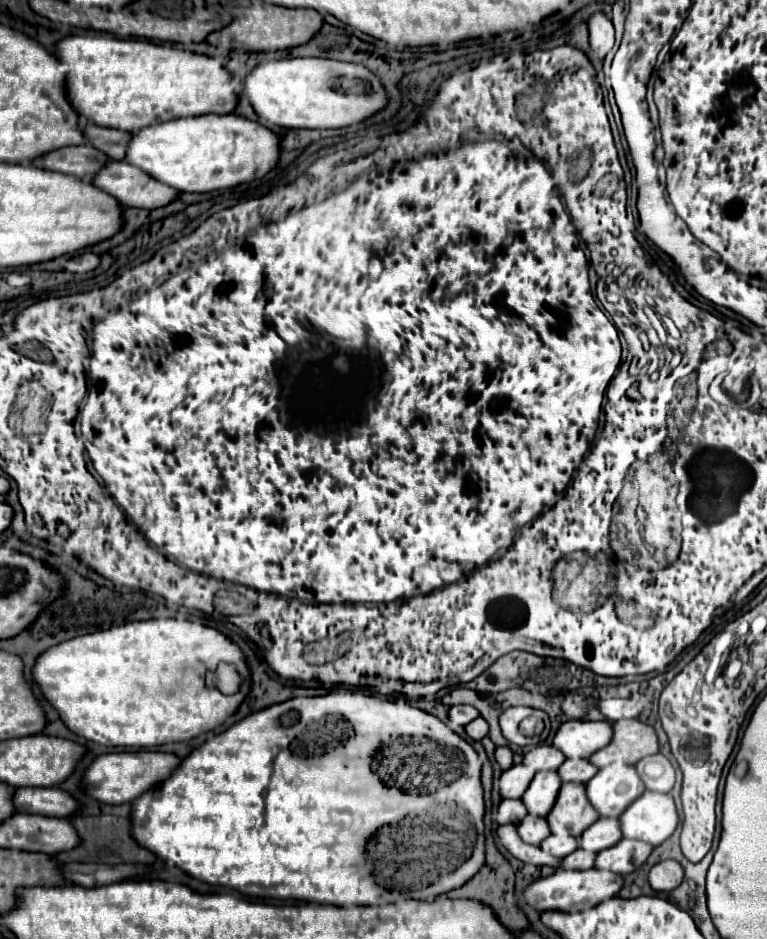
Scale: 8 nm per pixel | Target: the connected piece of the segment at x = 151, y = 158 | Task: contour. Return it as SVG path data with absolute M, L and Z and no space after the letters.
M235 114L175 118L131 132L125 160L179 192L211 192L263 178L279 158L279 138Z

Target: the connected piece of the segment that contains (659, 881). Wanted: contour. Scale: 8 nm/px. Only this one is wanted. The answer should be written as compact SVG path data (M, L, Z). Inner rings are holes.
M663 860L663 862L659 862L651 868L647 880L649 880L649 886L653 890L669 892L669 890L675 890L681 884L683 868L675 860Z

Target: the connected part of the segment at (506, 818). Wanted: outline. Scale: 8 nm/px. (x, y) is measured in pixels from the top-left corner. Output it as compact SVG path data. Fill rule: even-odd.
M503 800L497 808L497 824L519 824L527 816L521 800Z

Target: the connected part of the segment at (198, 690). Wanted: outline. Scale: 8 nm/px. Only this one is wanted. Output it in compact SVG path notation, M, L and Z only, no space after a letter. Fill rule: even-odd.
M159 618L127 622L51 646L35 660L31 676L41 688L43 698L57 710L59 718L73 734L103 746L147 748L167 742L191 740L203 734L203 730L221 726L227 716L231 716L239 708L250 690L250 687L245 687L247 682L243 682L239 692L231 696L219 692L219 688L207 688L205 676L209 670L213 672L213 668L217 668L220 662L235 664L240 676L245 680L250 679L250 670L243 652L227 636L223 636L215 628L207 628L189 620Z

